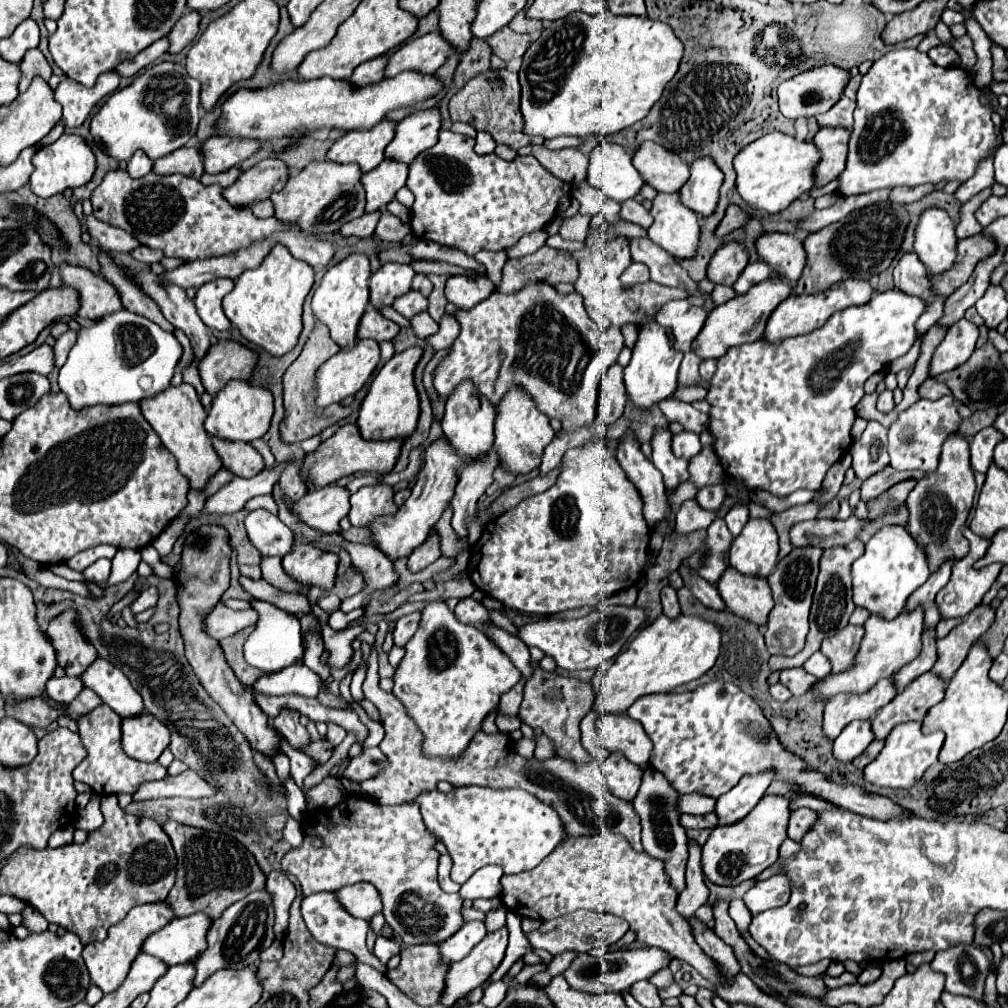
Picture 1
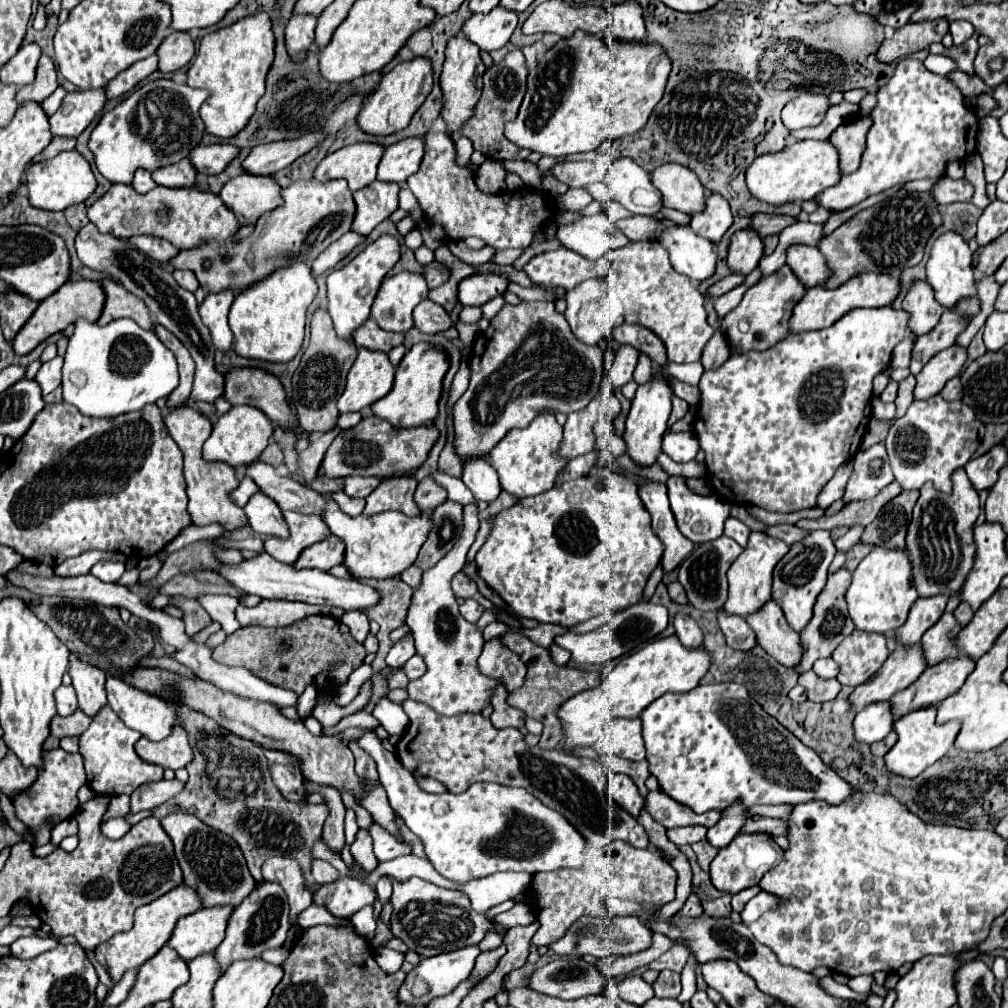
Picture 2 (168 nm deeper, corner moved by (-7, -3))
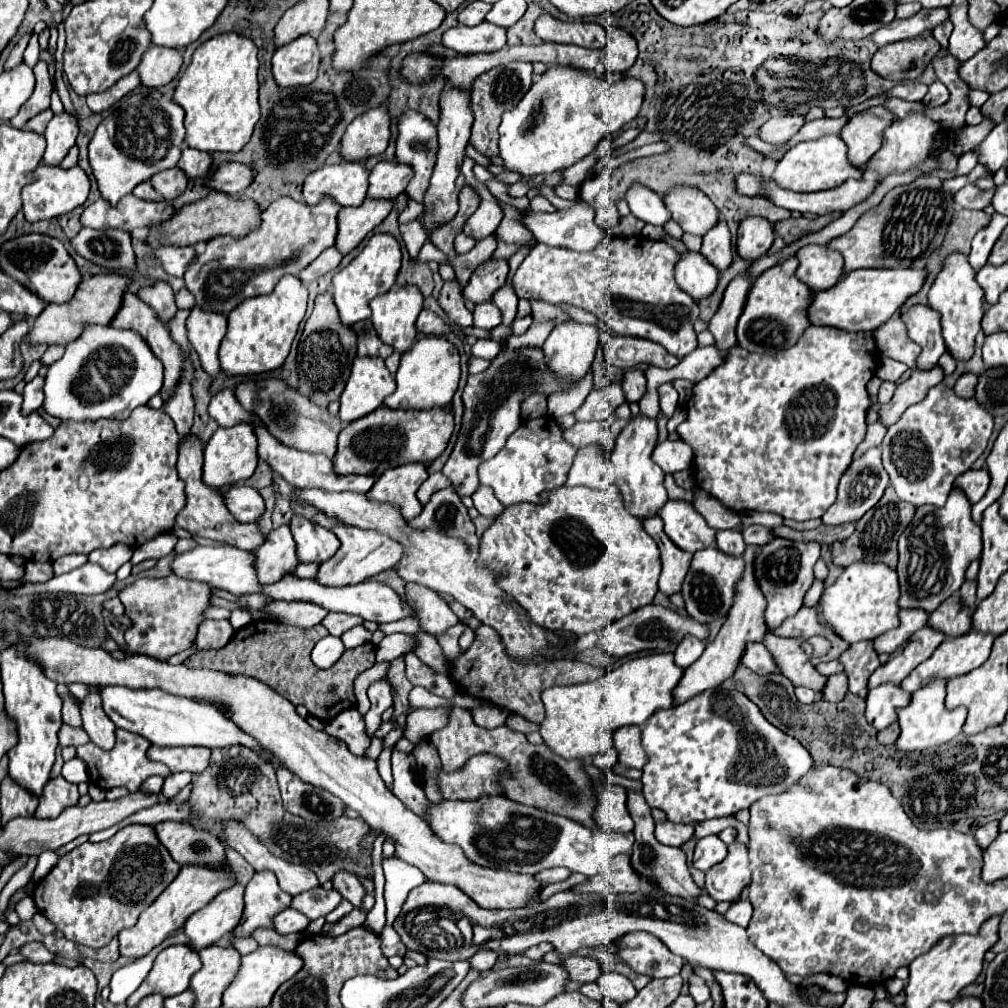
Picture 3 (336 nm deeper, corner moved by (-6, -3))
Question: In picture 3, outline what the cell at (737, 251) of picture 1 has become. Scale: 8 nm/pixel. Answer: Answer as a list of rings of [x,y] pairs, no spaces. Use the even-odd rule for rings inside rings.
[[[750,216],[738,226],[738,254],[744,260],[758,260],[770,250],[774,238],[774,226],[766,218]]]

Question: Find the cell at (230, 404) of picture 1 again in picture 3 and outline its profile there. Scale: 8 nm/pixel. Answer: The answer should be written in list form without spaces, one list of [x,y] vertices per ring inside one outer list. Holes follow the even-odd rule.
[[[238,424],[232,428],[218,428],[208,444],[204,446],[204,470],[202,470],[202,482],[210,488],[222,488],[228,484],[238,484],[246,478],[250,478],[258,464],[258,452],[256,452],[256,436],[254,430],[248,424]]]

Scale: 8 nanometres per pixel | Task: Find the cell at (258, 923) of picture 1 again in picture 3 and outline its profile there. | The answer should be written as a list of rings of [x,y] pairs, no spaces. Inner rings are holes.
[[[260,870],[248,882],[244,900],[246,908],[234,934],[248,938],[258,926],[270,928],[272,918],[290,906],[292,896],[280,890],[276,876],[270,870]]]

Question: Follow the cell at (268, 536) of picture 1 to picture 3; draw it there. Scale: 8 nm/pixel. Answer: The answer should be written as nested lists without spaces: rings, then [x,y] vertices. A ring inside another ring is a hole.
[[[236,484],[230,490],[224,490],[222,498],[238,522],[256,522],[264,512],[262,496],[246,484]]]

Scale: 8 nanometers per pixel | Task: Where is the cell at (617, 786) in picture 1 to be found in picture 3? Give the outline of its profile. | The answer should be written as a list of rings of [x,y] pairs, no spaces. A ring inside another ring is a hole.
[[[608,786],[598,794],[594,820],[604,832],[630,832],[634,828],[626,810],[626,790],[622,786]]]

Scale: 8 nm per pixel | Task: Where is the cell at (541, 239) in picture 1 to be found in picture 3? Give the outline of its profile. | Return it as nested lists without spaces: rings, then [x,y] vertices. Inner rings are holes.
[[[446,282],[446,284],[444,284],[442,294],[440,294],[440,298],[438,298],[438,304],[444,308],[446,316],[448,316],[450,320],[454,320],[458,326],[462,326],[462,328],[474,326],[474,322],[472,322],[472,312],[468,312],[466,306],[464,306],[464,300],[462,300],[458,282]]]

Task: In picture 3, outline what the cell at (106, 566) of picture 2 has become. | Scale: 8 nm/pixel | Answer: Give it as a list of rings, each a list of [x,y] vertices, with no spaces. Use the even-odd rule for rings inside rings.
[[[122,544],[104,548],[104,550],[94,550],[94,552],[88,554],[90,562],[100,564],[106,572],[112,572],[112,574],[114,574],[122,564],[126,564],[126,562],[130,560],[130,556],[132,556],[130,546],[122,546]]]

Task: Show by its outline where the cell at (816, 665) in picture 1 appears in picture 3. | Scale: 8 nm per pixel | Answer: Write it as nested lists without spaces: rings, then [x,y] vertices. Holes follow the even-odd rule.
[[[830,660],[830,662],[822,662],[822,664],[818,664],[816,670],[818,670],[820,674],[824,674],[824,676],[832,676],[832,674],[842,672],[842,664],[840,664],[838,660]]]

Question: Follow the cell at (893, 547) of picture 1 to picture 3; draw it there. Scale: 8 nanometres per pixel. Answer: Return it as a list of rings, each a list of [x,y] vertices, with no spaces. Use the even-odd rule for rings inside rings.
[[[856,562],[850,564],[842,576],[828,586],[820,596],[818,620],[834,630],[842,640],[854,644],[858,640],[874,640],[876,636],[898,626],[898,576],[884,564]]]

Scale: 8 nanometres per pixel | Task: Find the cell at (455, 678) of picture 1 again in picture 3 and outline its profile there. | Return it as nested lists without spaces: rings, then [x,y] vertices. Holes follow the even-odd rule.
[[[414,582],[406,584],[406,600],[414,602],[412,606],[416,608],[416,618],[420,620],[422,628],[432,636],[438,636],[446,628],[458,624],[458,618],[450,610],[450,606],[426,586]]]

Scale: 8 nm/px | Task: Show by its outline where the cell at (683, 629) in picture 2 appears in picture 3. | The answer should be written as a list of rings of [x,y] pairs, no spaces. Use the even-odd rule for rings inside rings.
[[[686,636],[686,638],[678,644],[678,648],[676,648],[676,652],[674,652],[674,662],[676,662],[676,666],[680,666],[680,668],[686,670],[692,662],[696,662],[696,660],[702,656],[704,648],[706,648],[706,644],[704,644],[702,640],[698,640],[698,638],[694,638],[694,636]]]

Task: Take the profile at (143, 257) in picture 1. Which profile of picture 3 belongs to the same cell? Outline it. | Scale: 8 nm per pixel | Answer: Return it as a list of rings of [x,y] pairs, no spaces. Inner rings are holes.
[[[286,196],[278,198],[262,210],[258,230],[244,238],[218,236],[206,242],[204,254],[198,254],[184,274],[186,290],[194,294],[196,306],[218,314],[230,314],[246,298],[270,294],[284,274],[296,276],[326,248],[334,246],[338,210],[340,206],[332,198],[324,198],[316,206],[306,206]]]

